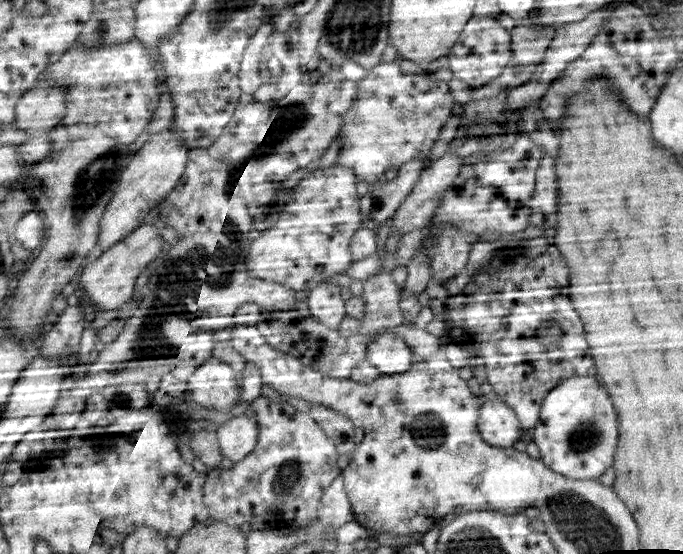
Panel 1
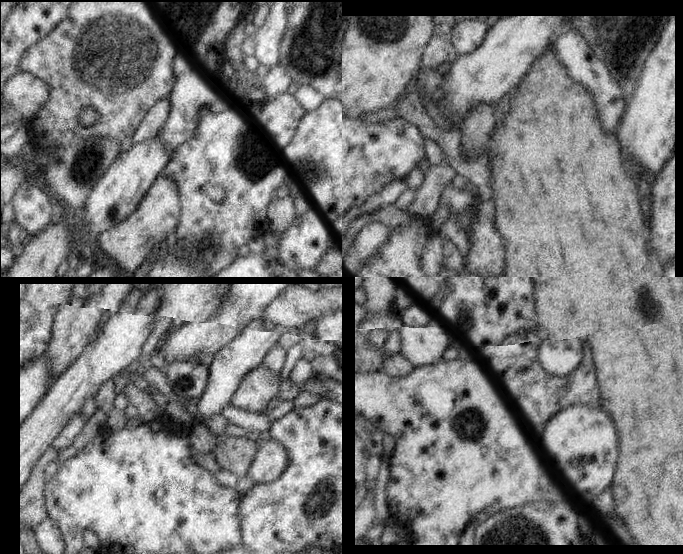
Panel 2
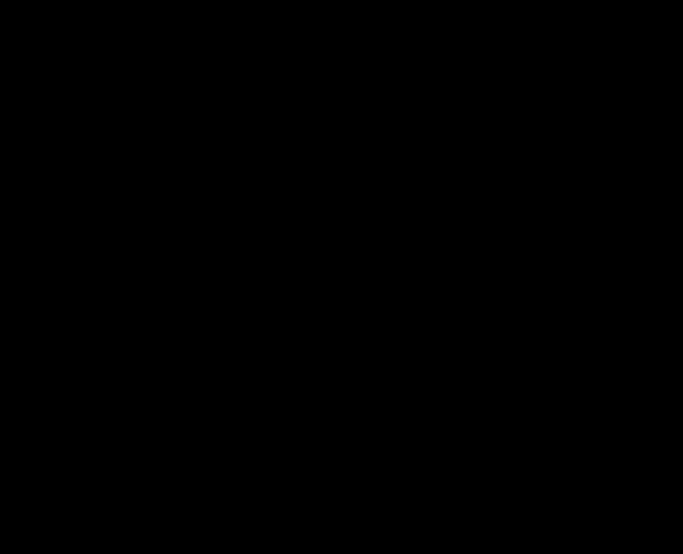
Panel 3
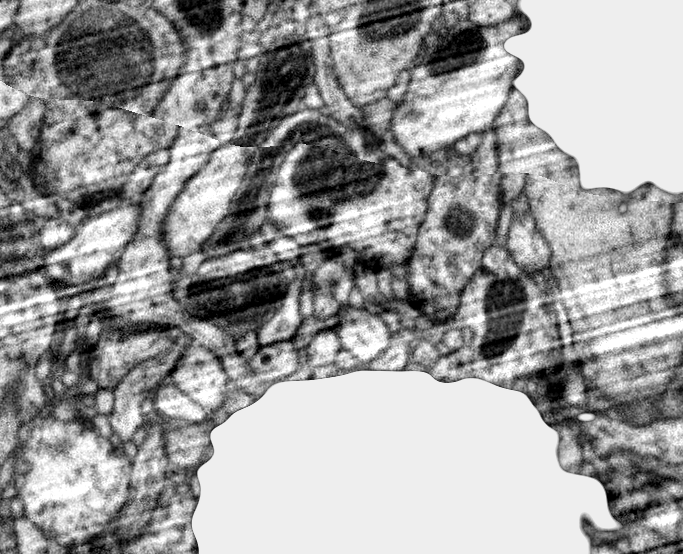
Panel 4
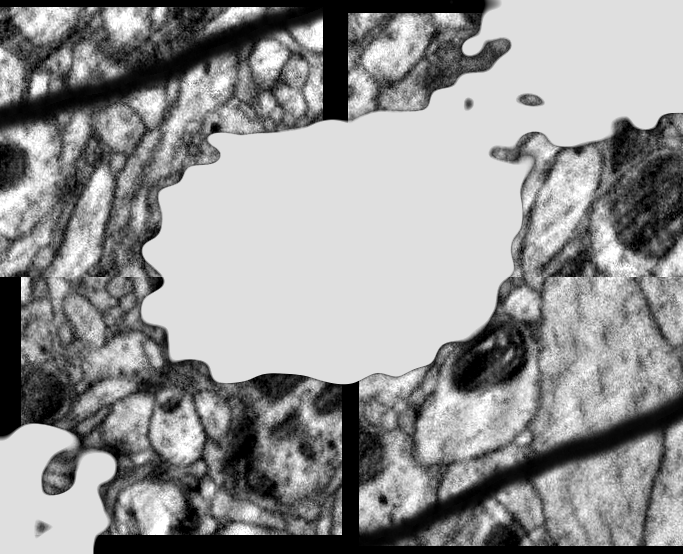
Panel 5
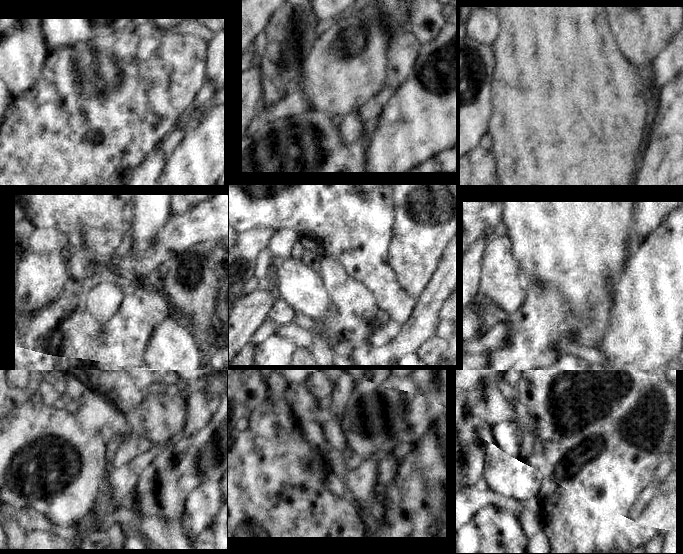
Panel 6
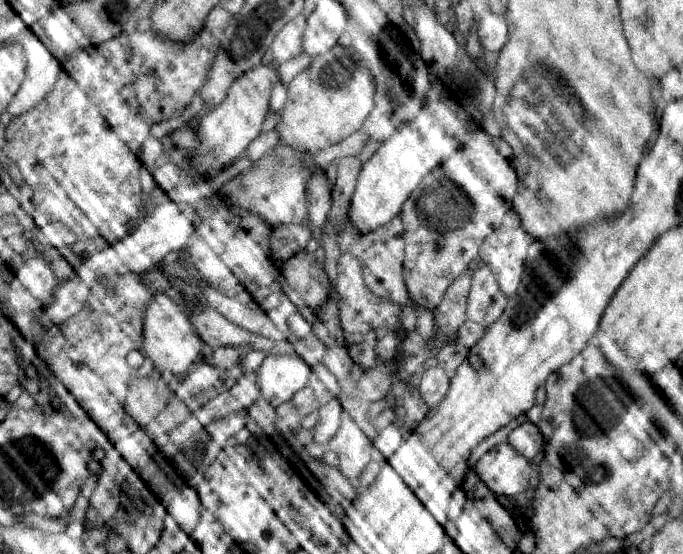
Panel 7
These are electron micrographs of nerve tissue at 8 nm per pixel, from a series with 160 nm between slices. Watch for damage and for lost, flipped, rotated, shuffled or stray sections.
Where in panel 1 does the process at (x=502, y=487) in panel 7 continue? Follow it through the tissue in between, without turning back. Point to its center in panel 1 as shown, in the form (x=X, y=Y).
(x=500, y=426)

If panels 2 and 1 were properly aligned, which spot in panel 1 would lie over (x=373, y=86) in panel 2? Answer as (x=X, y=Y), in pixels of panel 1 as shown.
(x=418, y=45)

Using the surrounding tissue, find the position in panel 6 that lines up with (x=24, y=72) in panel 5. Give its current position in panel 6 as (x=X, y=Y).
(x=30, y=320)

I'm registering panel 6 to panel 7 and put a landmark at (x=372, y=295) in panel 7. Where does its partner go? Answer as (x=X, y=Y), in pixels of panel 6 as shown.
(x=356, y=285)

